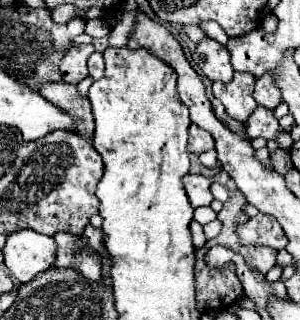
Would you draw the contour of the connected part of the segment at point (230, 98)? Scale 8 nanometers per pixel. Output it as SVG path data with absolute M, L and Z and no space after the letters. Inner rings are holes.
M235 72L229 84L213 82L213 96L223 102L227 114L239 122L247 122L251 112L257 108L253 98L255 76L247 72Z

